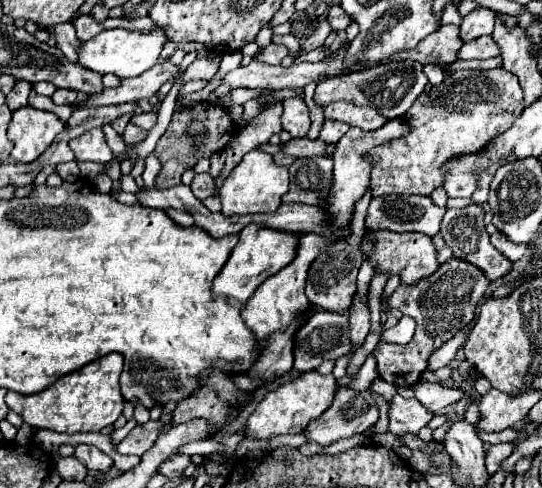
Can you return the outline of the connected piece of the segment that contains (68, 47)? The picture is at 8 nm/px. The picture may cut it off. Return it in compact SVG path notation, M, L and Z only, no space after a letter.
M58 25L58 27L50 27L48 33L54 33L56 35L56 45L62 49L62 53L78 63L78 51L82 47L82 41L76 37L76 31L72 25Z

